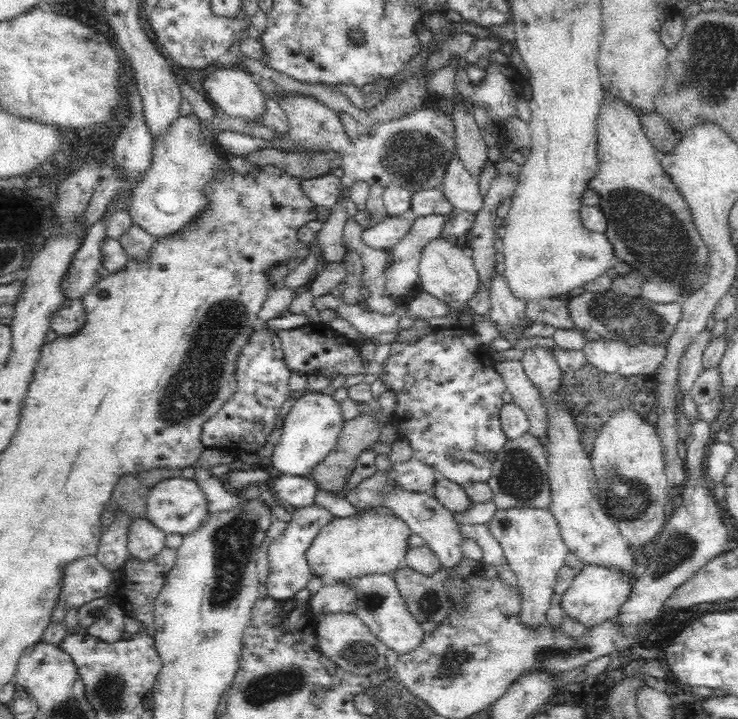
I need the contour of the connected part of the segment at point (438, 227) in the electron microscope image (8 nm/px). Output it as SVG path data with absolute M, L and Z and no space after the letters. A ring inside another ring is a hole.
M428 214L428 216L420 216L414 220L414 224L410 226L408 232L401 238L389 252L387 263L385 265L386 275L386 294L396 305L404 304L411 301L419 289L419 262L421 259L421 250L423 244L426 244L431 238L440 236L442 228L445 226L450 216L446 214Z

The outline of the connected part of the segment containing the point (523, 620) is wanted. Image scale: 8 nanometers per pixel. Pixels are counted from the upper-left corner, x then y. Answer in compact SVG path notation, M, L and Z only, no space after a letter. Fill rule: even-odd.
M507 508L496 510L488 527L500 541L509 567L518 577L520 625L536 633L547 624L552 597L556 596L554 588L557 576L569 552L559 533L556 519L548 508Z

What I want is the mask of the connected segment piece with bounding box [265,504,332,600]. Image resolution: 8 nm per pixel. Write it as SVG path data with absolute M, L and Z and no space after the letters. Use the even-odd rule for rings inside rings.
M315 504L296 508L292 514L292 520L287 524L287 527L273 539L268 547L269 573L265 582L266 596L276 600L292 599L294 594L301 588L305 588L313 577L305 559L305 552L317 532L332 520L332 514L328 512L328 509Z

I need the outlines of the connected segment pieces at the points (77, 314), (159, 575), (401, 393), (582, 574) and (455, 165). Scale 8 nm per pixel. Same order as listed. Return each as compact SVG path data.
M64 299L62 309L51 318L51 327L58 336L74 336L86 324L86 309L82 299Z
M173 547L163 548L156 556L151 559L137 559L136 556L130 555L126 557L125 563L120 568L121 575L117 584L114 586L114 597L116 604L122 607L122 611L128 617L135 618L142 623L142 627L146 630L146 635L154 637L157 632L155 626L155 617L153 615L155 600L166 582L168 571L176 562L176 549Z
M459 325L434 329L412 344L393 342L390 356L382 364L384 370L380 377L398 399L396 413L390 421L396 425L399 436L410 441L414 458L461 487L470 482L488 483L492 464L507 442L499 419L504 404L500 394L505 384L495 364L490 347L478 343L472 329Z
M588 564L578 571L572 584L560 596L560 606L564 617L572 619L574 623L592 629L601 626L607 621L615 619L619 613L620 605L628 598L632 584L627 582L615 568Z
M452 154L446 164L444 182L442 182L442 193L446 201L452 207L477 214L478 210L482 208L484 199L478 193L476 182L477 178L468 173L458 154Z

